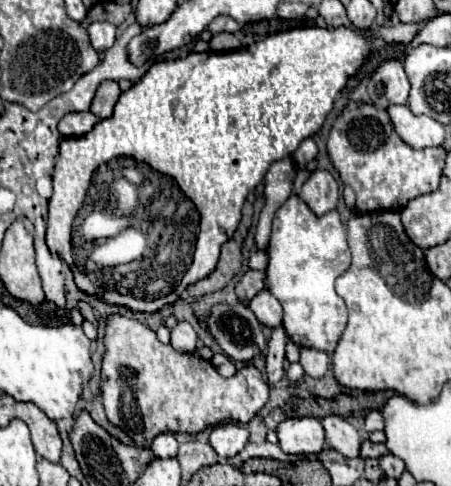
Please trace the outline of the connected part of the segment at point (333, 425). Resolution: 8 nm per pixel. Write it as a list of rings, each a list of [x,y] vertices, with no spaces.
[[[336,414],[324,416],[320,422],[326,432],[328,448],[334,448],[348,458],[360,456],[360,436],[354,426],[350,426],[342,416],[336,416]]]

